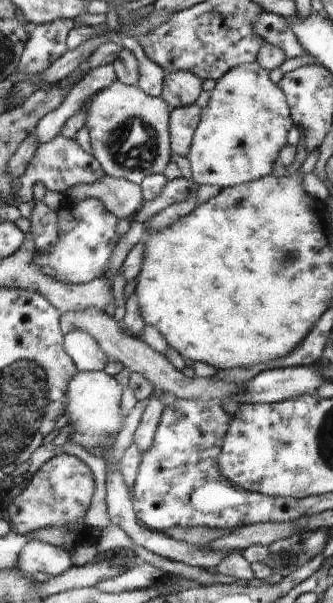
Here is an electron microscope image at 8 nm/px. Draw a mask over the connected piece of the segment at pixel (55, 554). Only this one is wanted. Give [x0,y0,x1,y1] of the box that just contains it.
[16,538,75,577]

